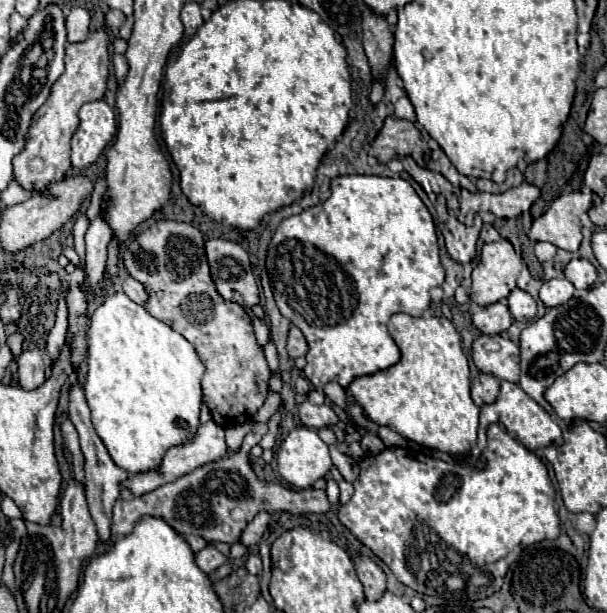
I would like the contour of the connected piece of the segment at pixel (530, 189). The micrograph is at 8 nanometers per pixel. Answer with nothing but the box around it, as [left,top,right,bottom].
[470,182,540,218]

